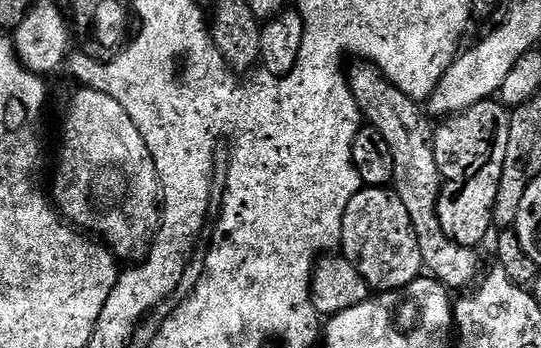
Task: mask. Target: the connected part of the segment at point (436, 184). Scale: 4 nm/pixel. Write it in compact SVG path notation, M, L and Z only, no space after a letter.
M356 64L353 70L347 71L346 77L352 87L352 99L360 109L363 121L382 132L382 140L386 140L390 156L394 156L394 176L391 185L398 200L402 200L406 212L410 214L416 240L420 245L423 269L436 281L448 287L449 291L463 291L471 287L481 273L480 258L476 255L475 249L455 245L445 236L440 226L436 215L436 201L440 199L440 169L436 163L436 154L432 151L430 126L428 130L421 107L370 64Z

